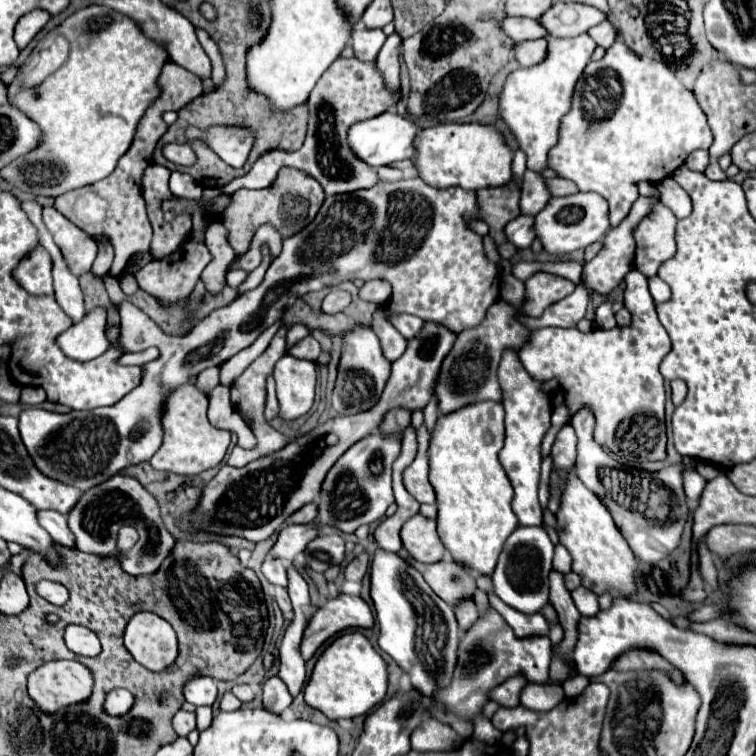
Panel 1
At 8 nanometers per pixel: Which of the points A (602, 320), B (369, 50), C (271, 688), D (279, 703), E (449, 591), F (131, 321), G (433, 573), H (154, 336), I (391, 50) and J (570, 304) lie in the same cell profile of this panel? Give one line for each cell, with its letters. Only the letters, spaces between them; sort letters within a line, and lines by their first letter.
A
B
C D
E G
F H
I
J

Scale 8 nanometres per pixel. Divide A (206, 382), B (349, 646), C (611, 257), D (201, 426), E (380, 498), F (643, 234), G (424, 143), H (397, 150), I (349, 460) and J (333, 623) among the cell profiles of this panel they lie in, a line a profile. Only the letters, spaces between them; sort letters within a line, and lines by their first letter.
A
B
C
D
E I
F
G
H
J

